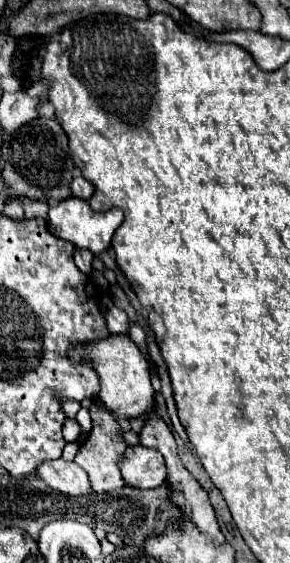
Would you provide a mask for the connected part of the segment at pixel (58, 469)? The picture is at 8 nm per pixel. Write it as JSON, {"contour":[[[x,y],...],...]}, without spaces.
{"contour":[[[63,458],[59,460],[45,460],[43,464],[37,466],[37,476],[45,480],[51,488],[65,492],[69,496],[79,496],[79,494],[89,494],[91,484],[87,478],[87,472],[79,468],[75,462],[67,462]]]}

